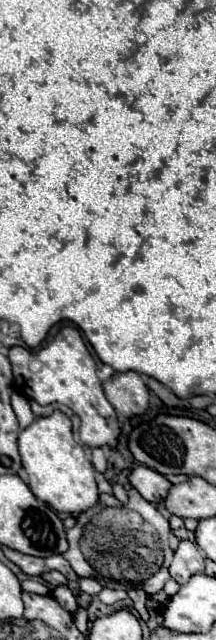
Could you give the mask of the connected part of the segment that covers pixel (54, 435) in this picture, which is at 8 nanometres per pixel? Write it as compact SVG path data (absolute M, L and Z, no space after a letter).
M55 410L51 416L37 418L29 428L21 430L19 454L23 468L29 474L31 492L53 510L63 514L79 514L97 504L99 490L95 482L95 468L87 460L83 446L75 442L71 420L63 412Z

